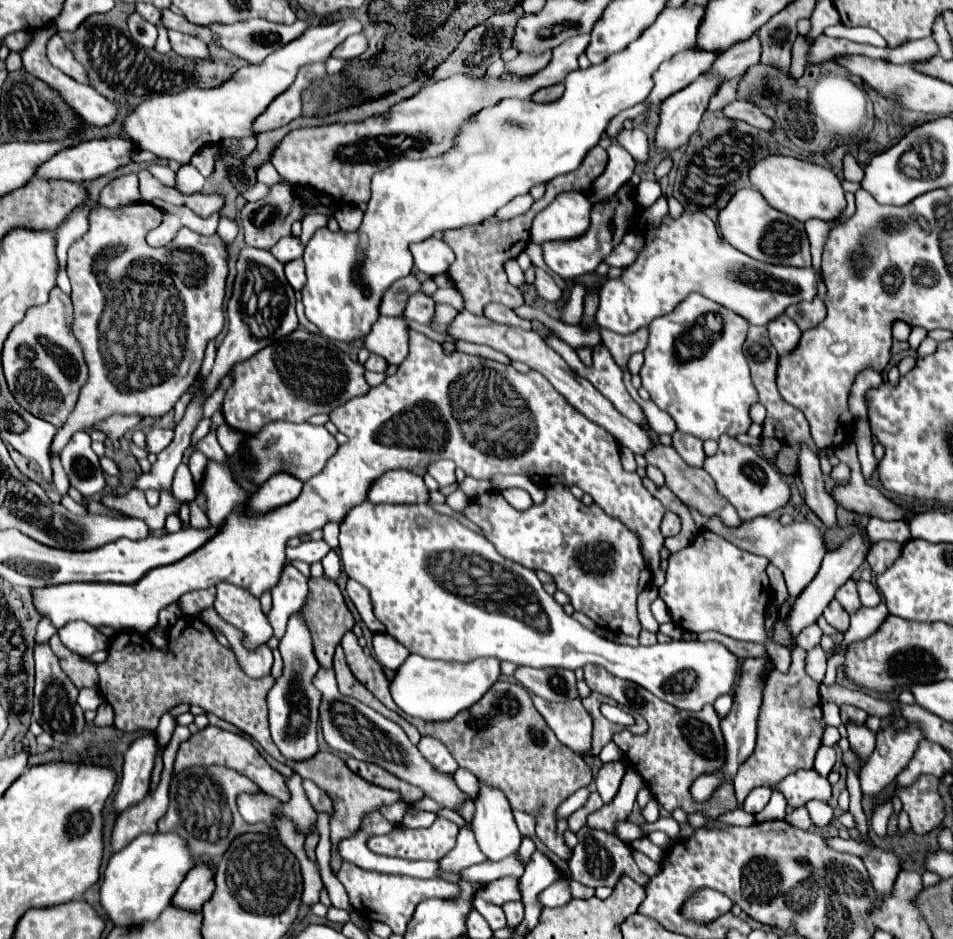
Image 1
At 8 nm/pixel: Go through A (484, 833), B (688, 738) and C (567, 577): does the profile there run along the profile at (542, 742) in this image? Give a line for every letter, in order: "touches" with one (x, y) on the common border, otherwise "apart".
A: touches (499, 789)
B: apart
C: apart

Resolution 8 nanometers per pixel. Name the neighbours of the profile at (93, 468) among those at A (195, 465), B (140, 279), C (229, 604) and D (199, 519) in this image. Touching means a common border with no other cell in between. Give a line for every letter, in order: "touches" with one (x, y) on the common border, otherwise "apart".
A: apart
B: touches (70, 438)
C: apart
D: apart

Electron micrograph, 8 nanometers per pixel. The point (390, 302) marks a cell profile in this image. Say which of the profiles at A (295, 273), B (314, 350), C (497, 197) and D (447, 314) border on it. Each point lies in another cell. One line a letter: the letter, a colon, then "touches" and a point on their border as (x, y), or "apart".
A: apart
B: apart
C: touches (390, 286)
D: apart

